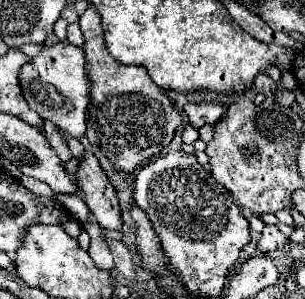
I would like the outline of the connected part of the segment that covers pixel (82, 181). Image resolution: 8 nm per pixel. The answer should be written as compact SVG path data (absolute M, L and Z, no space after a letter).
M85 153L85 161L81 161L77 169L77 185L95 221L107 231L119 231L123 227L119 197L93 153Z

